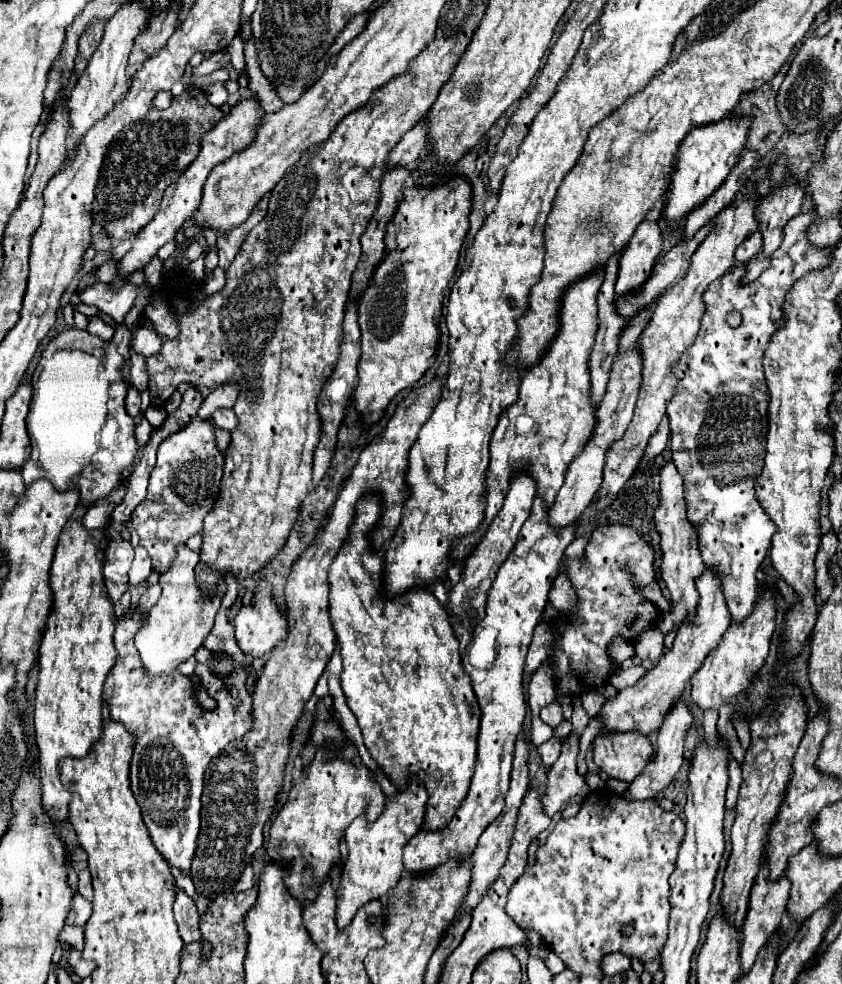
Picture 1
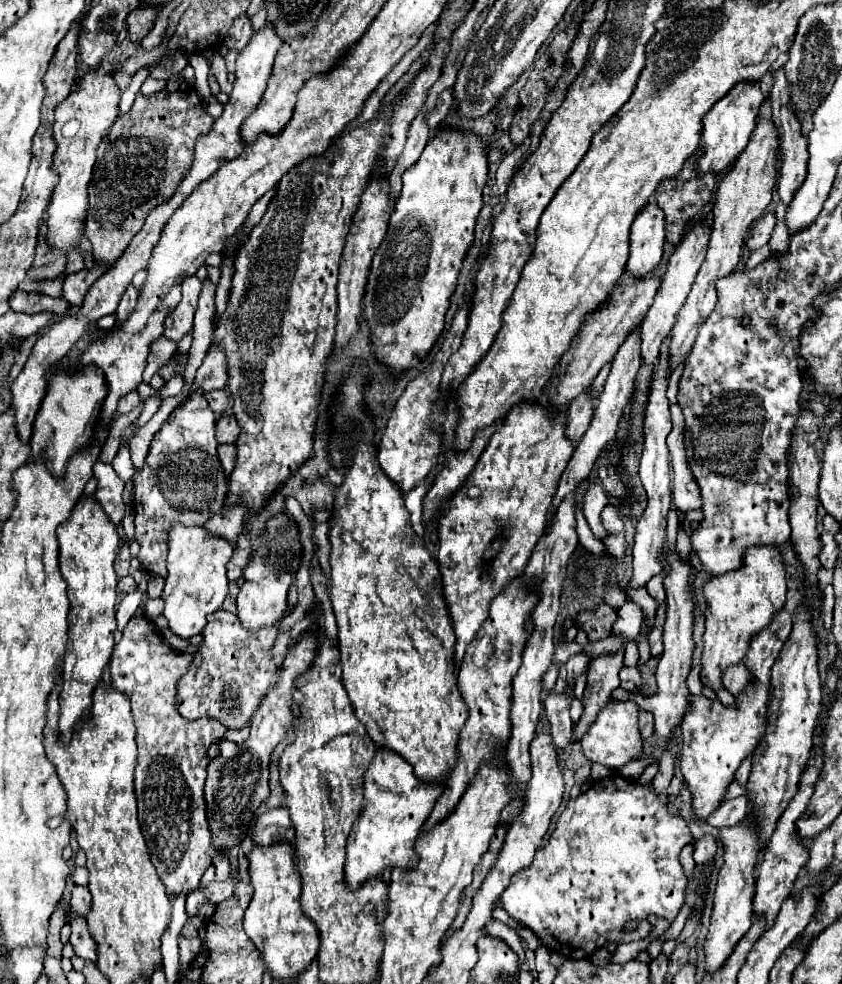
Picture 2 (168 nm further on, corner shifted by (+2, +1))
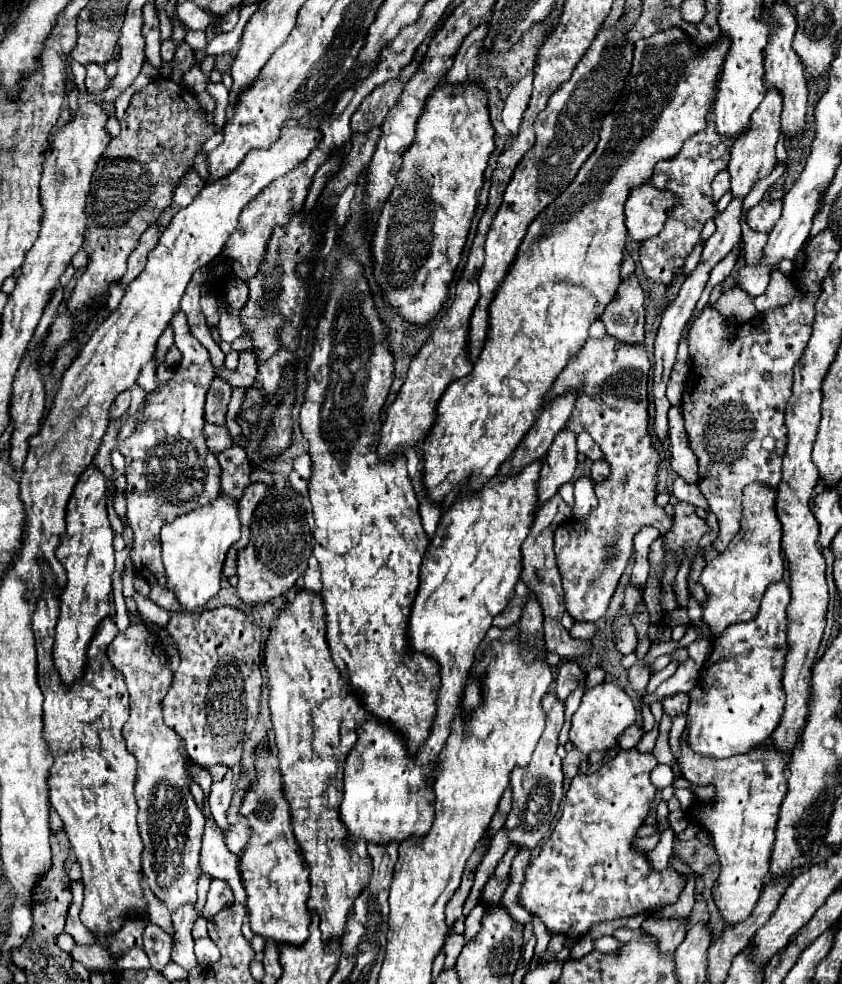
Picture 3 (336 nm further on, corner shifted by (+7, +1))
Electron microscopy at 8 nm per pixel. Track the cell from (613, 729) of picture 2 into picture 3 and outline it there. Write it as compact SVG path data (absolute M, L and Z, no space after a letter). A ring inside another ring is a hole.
M603 681L585 691L585 695L581 699L581 707L573 715L569 737L571 737L573 745L585 755L589 755L593 751L611 751L617 747L619 735L627 727L631 727L635 723L635 719L637 719L637 709L635 709L631 697L615 683Z

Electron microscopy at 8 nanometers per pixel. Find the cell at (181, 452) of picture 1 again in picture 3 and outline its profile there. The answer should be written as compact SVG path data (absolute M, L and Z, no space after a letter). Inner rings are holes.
M183 311L173 315L171 327L175 333L175 345L183 353L183 359L175 365L173 379L165 387L147 395L147 405L143 409L137 431L121 445L121 453L131 459L125 465L125 497L127 519L135 531L133 561L137 575L149 581L151 601L167 611L179 611L177 601L173 601L173 593L165 589L159 529L175 517L215 501L221 489L221 467L217 457L207 449L203 435L205 393L215 377L215 367L211 365L207 349L191 335Z

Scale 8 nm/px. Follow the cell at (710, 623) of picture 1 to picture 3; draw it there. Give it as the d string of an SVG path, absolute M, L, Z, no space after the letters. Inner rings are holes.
M631 725L631 727L625 731L625 737L621 737L621 745L619 745L619 747L623 747L623 749L633 749L633 747L641 741L643 735L645 735L643 727Z

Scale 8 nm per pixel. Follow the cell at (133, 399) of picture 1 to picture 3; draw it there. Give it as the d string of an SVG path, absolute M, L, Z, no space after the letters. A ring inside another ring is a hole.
M123 391L121 395L117 395L117 399L111 405L111 419L119 419L129 409L129 403L131 403L131 393L129 391Z

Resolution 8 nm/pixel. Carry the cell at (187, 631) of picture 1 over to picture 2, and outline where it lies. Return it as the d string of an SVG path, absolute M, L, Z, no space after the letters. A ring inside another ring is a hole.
M172 525L168 533L168 577L164 587L166 607L162 615L168 619L168 627L174 635L194 637L200 635L206 625L206 615L218 611L228 595L226 563L230 561L234 547L216 535L210 535L206 527Z

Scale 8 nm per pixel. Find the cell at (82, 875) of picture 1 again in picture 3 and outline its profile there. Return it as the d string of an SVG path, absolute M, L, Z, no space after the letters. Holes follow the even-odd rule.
M71 903L71 905L69 905L67 923L65 923L65 933L69 933L69 935L75 939L75 943L79 943L79 945L91 945L91 943L93 943L93 935L81 925L79 909L81 909L81 905L77 905L77 903Z

